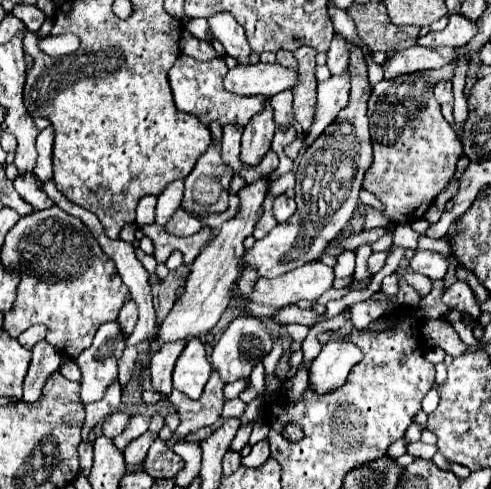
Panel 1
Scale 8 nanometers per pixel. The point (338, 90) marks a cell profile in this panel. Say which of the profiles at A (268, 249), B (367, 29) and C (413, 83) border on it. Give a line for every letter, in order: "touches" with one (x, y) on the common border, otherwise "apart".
A: touches (340, 111)
B: apart
C: apart

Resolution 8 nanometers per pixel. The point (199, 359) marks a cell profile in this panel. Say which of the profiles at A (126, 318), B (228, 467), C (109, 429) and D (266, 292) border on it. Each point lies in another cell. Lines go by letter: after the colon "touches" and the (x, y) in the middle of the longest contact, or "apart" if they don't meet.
A: apart
B: apart
C: apart
D: apart

